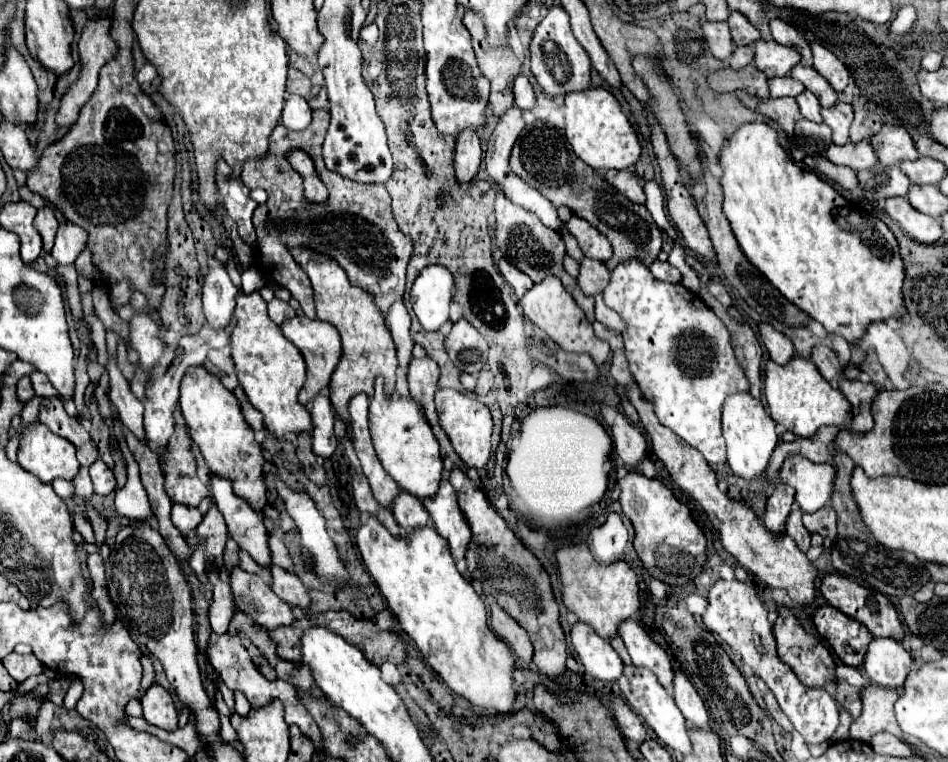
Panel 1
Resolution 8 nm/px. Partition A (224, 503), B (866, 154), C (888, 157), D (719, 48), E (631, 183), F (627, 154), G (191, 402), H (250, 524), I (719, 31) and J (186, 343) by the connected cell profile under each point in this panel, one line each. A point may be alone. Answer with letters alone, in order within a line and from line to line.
A H
B
C
D I
E
F
G
J

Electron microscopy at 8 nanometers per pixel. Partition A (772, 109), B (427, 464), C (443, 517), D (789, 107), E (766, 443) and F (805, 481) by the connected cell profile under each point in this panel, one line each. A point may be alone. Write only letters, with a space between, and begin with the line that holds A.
A D
B
C
E
F

